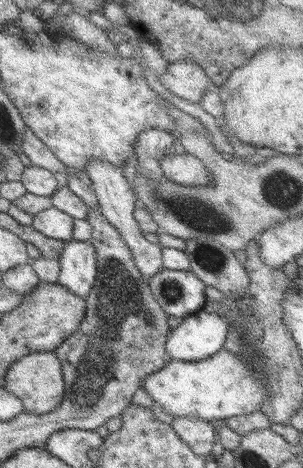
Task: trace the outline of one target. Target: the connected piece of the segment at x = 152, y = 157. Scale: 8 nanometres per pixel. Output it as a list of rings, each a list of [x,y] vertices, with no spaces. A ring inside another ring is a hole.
[[[146,130],[138,134],[135,153],[138,160],[136,175],[146,176],[152,182],[158,182],[162,175],[160,160],[167,150],[172,150],[175,138],[164,130]]]

